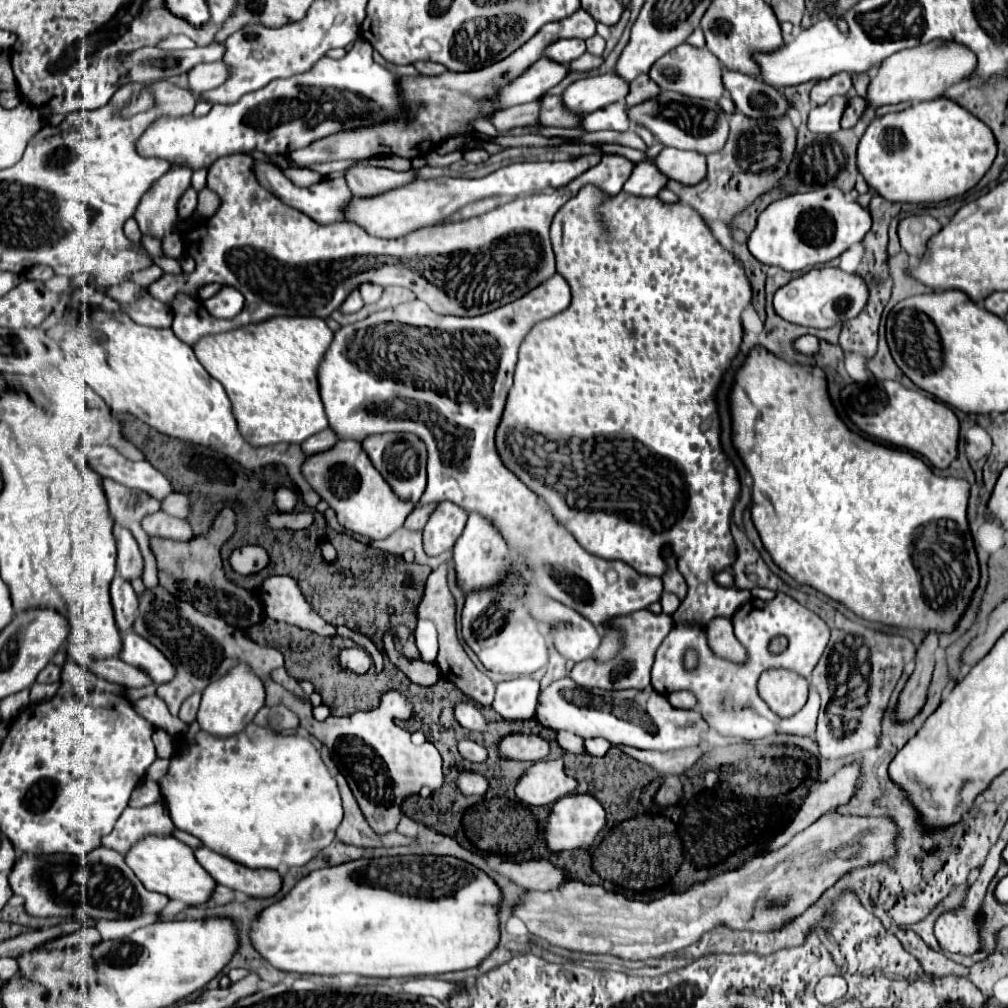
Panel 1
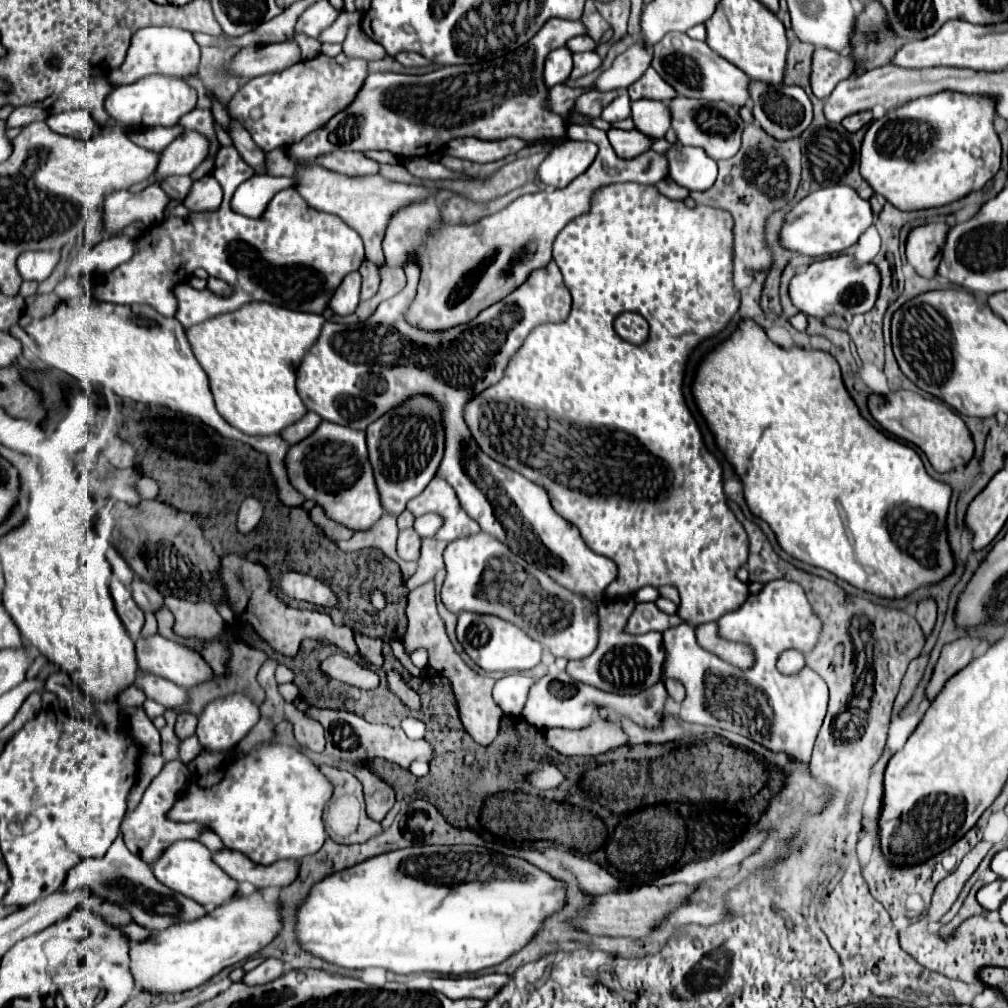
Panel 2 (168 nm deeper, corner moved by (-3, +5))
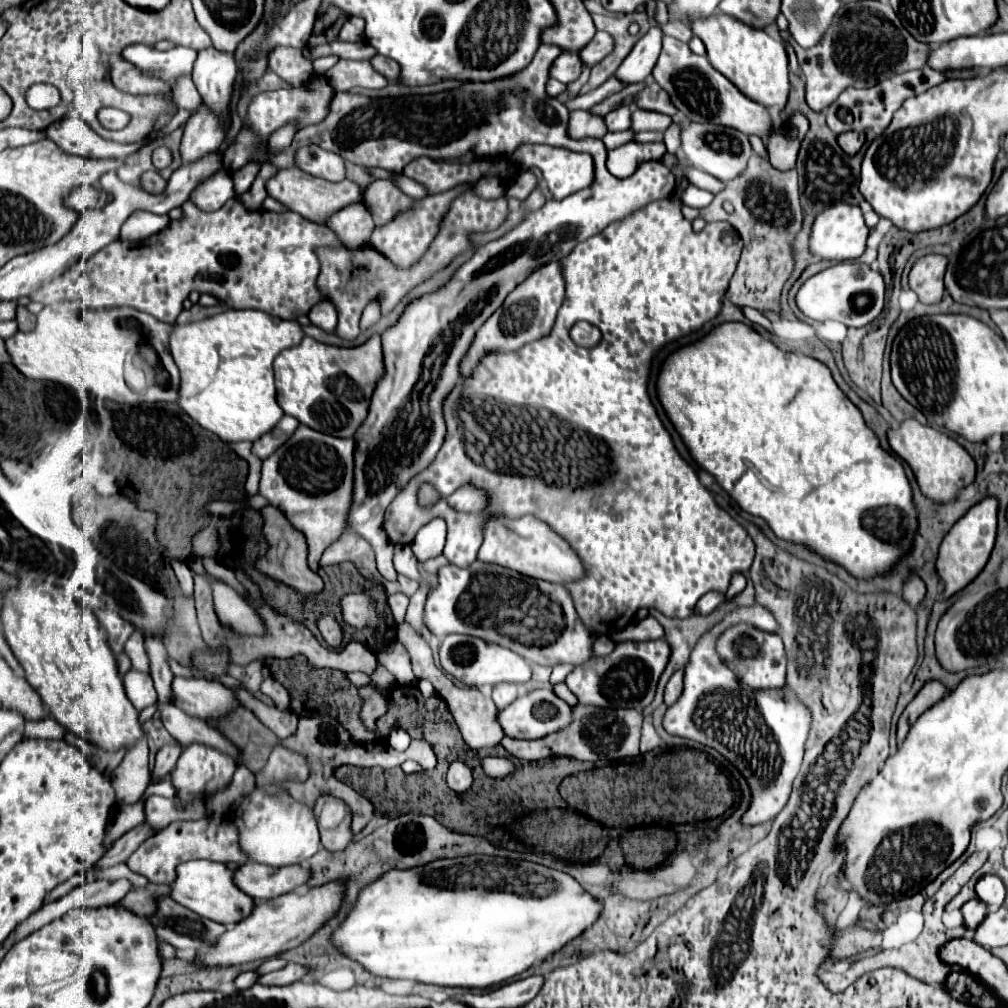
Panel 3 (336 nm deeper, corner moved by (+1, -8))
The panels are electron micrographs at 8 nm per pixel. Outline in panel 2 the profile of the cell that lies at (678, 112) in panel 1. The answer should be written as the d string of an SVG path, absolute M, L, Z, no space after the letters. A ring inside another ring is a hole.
M676 96L674 100L670 100L668 106L674 116L672 128L676 130L680 144L702 148L716 162L736 156L736 152L740 150L744 120L740 118L738 110L734 110L734 106L730 106L726 102L692 100L692 98L684 98L684 96Z

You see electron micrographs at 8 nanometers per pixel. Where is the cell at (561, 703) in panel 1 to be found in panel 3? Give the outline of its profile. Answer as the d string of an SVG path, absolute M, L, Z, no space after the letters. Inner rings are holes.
M536 689L528 695L516 699L504 713L500 713L500 725L508 737L516 739L542 739L550 733L564 731L572 723L572 707L568 707L566 701L562 701L552 689Z

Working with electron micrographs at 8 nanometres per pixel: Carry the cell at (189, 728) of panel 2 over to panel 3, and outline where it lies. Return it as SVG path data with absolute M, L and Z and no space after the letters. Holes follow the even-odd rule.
M176 743L176 745L164 745L158 751L158 755L156 755L156 767L154 767L156 777L168 775L174 769L180 753L182 753L182 745L180 743Z

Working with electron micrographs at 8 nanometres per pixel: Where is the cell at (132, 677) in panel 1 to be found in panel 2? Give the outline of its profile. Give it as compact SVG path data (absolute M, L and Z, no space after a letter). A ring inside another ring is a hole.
M138 672L136 676L136 684L146 692L146 696L150 700L156 700L158 704L162 704L168 710L176 710L182 708L188 702L188 692L156 674L142 674Z

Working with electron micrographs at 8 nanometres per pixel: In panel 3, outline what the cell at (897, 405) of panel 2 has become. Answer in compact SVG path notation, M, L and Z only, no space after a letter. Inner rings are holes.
M906 419L896 429L888 431L888 443L912 467L922 493L934 501L950 501L962 487L974 481L976 463L968 451L952 437L930 425L922 425L916 419Z

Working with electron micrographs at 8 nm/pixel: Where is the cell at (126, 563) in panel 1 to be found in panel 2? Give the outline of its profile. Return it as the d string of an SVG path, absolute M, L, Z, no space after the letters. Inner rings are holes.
M136 578L132 582L132 596L134 596L134 602L140 606L142 612L156 614L162 608L160 592L156 592L150 584L144 584L140 578Z

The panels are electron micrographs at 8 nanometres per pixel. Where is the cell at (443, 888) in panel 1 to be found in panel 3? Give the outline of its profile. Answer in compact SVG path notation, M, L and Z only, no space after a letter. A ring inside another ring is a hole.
M468 855L468 857L458 857L458 859L436 859L426 865L426 877L424 877L424 867L412 867L412 869L390 869L370 885L360 889L358 899L354 901L348 917L338 925L338 929L332 933L332 945L348 959L360 963L364 971L376 977L390 977L390 979L410 979L418 983L432 983L432 985L446 985L446 987L464 987L464 989L484 989L498 985L506 979L512 979L532 967L536 961L544 961L558 949L562 949L568 941L578 937L596 917L600 915L600 903L586 893L576 879L570 875L548 869L530 861L512 861L504 857L488 857L488 855Z

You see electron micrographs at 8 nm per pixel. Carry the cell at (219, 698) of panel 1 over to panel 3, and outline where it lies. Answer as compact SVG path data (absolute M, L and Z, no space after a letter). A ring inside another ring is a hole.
M192 743L188 747L184 747L174 771L170 773L170 779L174 783L174 787L178 789L178 797L182 801L190 801L194 797L204 797L208 793L214 793L222 787L226 787L234 775L234 769L236 769L236 761L224 753L224 751L218 751L210 745L204 745L204 743Z

